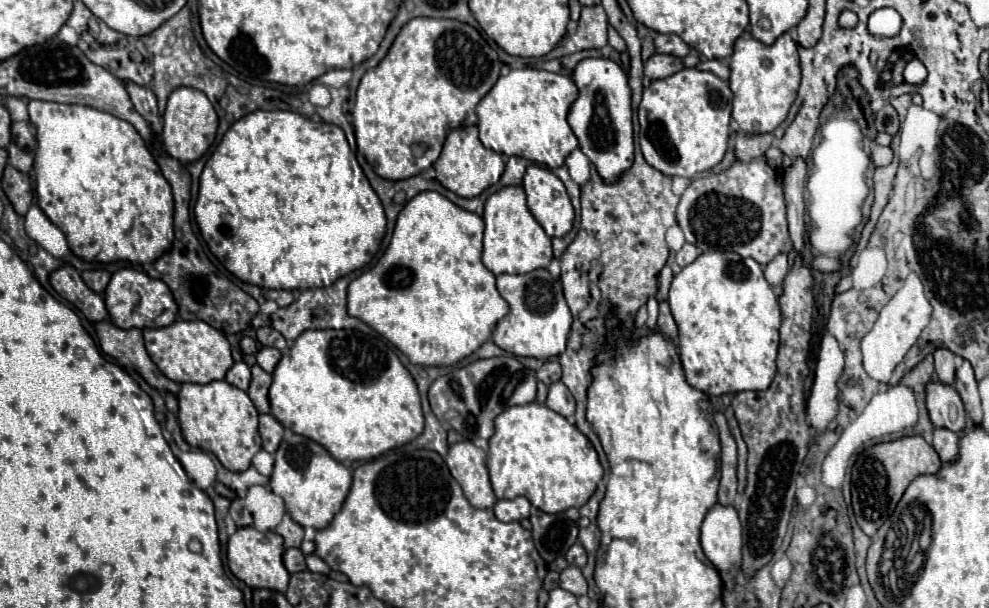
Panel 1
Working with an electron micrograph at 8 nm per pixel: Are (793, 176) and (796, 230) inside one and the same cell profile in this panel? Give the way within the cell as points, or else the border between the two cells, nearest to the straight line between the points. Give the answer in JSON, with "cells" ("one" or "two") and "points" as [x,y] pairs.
{"cells":"one","points":[[797,203]]}

